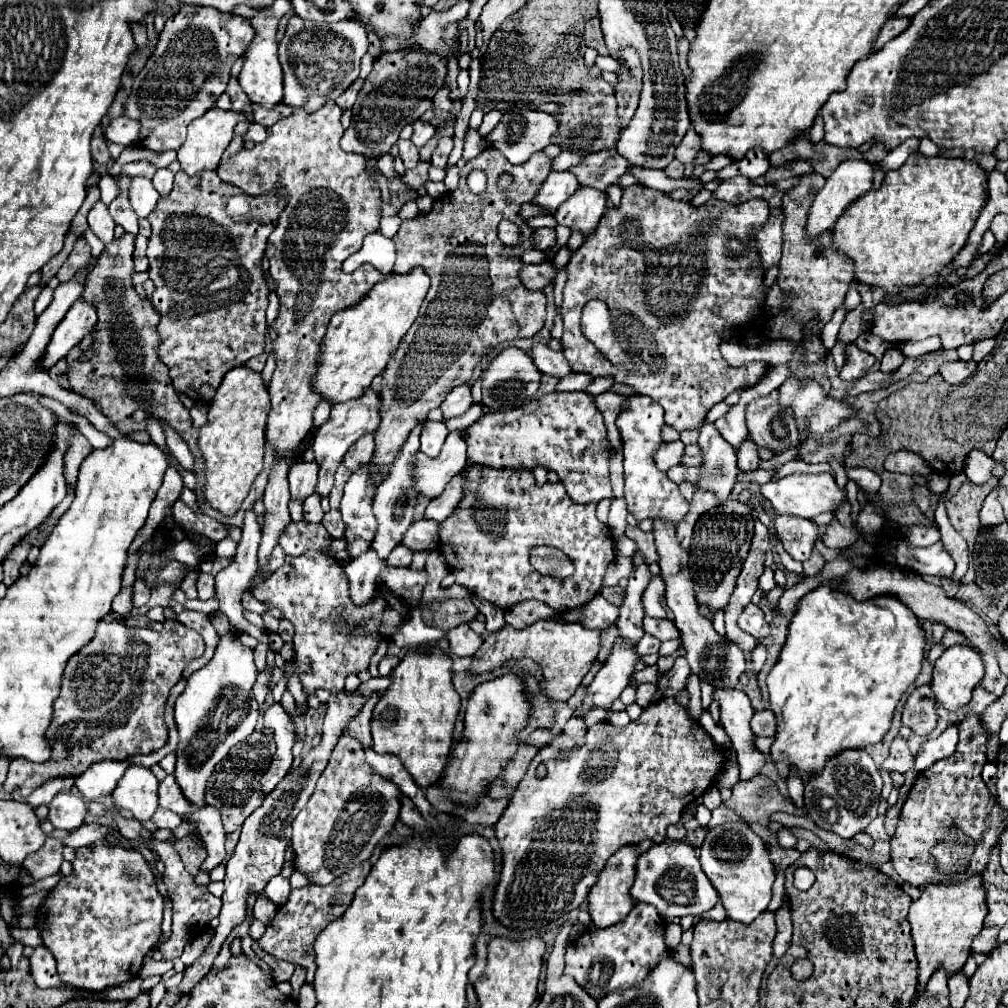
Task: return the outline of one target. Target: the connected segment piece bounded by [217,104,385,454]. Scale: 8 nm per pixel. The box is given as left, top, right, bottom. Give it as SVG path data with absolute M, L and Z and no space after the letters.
M325 104L321 110L307 114L303 108L297 108L291 116L281 118L277 124L273 124L267 130L267 140L261 144L255 144L253 150L241 150L235 156L231 156L227 162L221 162L217 168L217 174L223 182L235 184L247 194L261 194L265 190L283 186L289 190L291 200L287 208L283 210L279 224L271 232L267 240L265 256L271 262L269 274L277 282L277 296L281 300L281 314L271 324L277 330L277 338L273 340L273 354L275 354L275 372L267 386L271 396L271 412L267 420L267 444L277 454L285 452L297 452L305 436L311 432L313 426L313 410L317 402L321 400L311 390L311 374L315 372L315 358L319 354L319 346L323 342L327 324L331 316L339 310L355 306L363 296L377 284L377 280L383 280L385 276L373 268L371 264L361 264L355 272L345 274L341 270L341 264L355 252L361 250L363 238L371 232L379 230L379 186L369 176L371 172L377 172L371 160L359 154L347 154L339 146L339 138L343 136L341 128L341 108L337 104Z

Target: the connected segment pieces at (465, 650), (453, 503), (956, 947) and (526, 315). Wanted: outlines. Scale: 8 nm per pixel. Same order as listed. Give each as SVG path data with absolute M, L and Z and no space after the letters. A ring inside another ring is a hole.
M459 624L457 628L449 630L447 638L449 638L449 650L455 656L473 656L483 642L481 636L469 628L469 624Z
M457 474L449 484L447 488L443 490L443 494L435 500L429 502L429 506L425 508L425 520L435 520L435 522L443 522L455 508L457 508L457 502L463 498L463 476Z
M967 880L961 884L947 884L947 886L943 884L925 886L921 898L915 900L909 910L911 936L919 960L919 984L913 998L923 994L929 976L933 976L939 968L943 968L947 976L953 976L965 966L971 954L971 942L981 932L985 916L987 916L987 904L981 880Z
M495 148L483 150L477 158L469 160L461 168L461 180L459 188L455 192L449 192L443 200L435 200L431 212L419 214L415 220L403 220L397 236L393 238L397 244L397 260L393 266L395 274L407 274L413 268L423 268L425 274L431 278L429 292L423 300L423 306L419 310L419 316L415 324L405 334L403 342L399 344L395 356L391 356L381 382L381 426L375 432L375 454L371 458L371 464L375 464L375 488L389 476L391 464L395 456L399 454L399 448L403 448L407 436L411 434L411 428L425 420L427 412L433 408L439 408L439 404L445 400L445 396L457 388L459 384L469 382L475 366L487 356L489 350L497 348L503 340L515 340L517 338L533 338L545 322L545 294L541 290L529 292L523 288L519 280L519 268L523 266L521 256L523 250L533 246L531 240L531 228L527 222L517 216L519 206L523 202L531 202L547 174L551 172L551 158L547 158L543 152L535 152L525 164L513 166L509 164ZM471 170L483 170L487 174L487 188L481 194L473 194L467 188L467 176ZM503 174L509 174L513 178L513 184L509 190L499 188L499 178ZM501 220L511 220L521 230L521 242L515 246L505 246L497 238L497 224Z

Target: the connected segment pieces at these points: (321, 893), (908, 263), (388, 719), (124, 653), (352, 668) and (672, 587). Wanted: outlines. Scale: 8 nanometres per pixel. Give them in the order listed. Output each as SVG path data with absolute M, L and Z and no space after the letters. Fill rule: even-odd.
M359 864L355 866L351 872L335 878L331 884L327 886L317 886L317 884L309 884L305 888L299 890L291 890L289 902L279 906L275 918L271 920L271 924L267 924L265 934L259 938L259 946L279 958L279 960L287 960L291 964L297 964L301 968L305 968L305 982L313 984L313 976L315 976L315 952L313 952L313 940L317 938L317 934L331 924L335 918L343 916L343 912L349 908L355 890L365 882L367 874L371 870L371 864Z
M911 154L899 170L885 174L879 190L855 200L833 228L833 248L853 260L855 282L883 288L887 294L899 294L905 288L919 286L927 276L937 276L951 264L955 254L967 244L969 232L987 200L987 174L979 164L965 158L925 158Z
M435 648L429 654L419 654L419 652L409 652L401 664L393 670L391 676L391 686L387 692L381 694L373 718L371 718L371 734L373 734L373 750L377 754L393 754L397 756L403 766L409 770L413 780L417 782L419 788L433 786L441 774L443 768L449 760L451 746L453 746L453 728L455 728L455 718L459 714L459 694L455 692L451 684L451 660Z
M101 620L85 652L71 656L65 666L61 694L55 700L55 718L47 730L53 752L51 758L41 764L13 760L3 790L13 794L13 790L19 788L21 796L29 796L51 778L77 776L95 762L127 760L135 754L151 754L165 746L167 726L163 712L169 690L181 680L183 668L193 658L199 658L203 650L201 634L177 620L165 620L161 632ZM133 670L139 672L139 682L131 678ZM75 726L79 734L75 734Z
M319 550L287 556L285 564L253 590L253 596L269 608L279 608L283 618L295 626L295 662L287 662L287 678L297 672L305 694L315 694L317 688L325 688L331 694L341 692L345 678L353 672L367 670L379 642L391 636L411 610L387 588L377 588L367 606L355 606L349 600L349 584L343 566Z
M653 520L653 536L659 552L659 566L661 574L667 584L667 606L673 610L675 626L681 632L681 642L687 650L687 662L693 668L693 672L703 680L713 686L721 688L735 688L739 684L739 676L745 672L745 658L743 652L737 644L729 642L727 638L719 636L713 628L713 624L699 614L699 604L693 596L693 578L687 568L687 550L681 548L681 544L675 538L675 524L663 524L661 520Z

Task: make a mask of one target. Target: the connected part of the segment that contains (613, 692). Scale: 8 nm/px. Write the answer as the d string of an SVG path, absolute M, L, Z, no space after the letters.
M617 638L609 660L589 684L581 708L575 710L575 718L585 718L591 708L611 710L613 700L617 700L625 686L629 686L629 676L633 674L633 664L637 658L635 646L629 646L625 640Z

